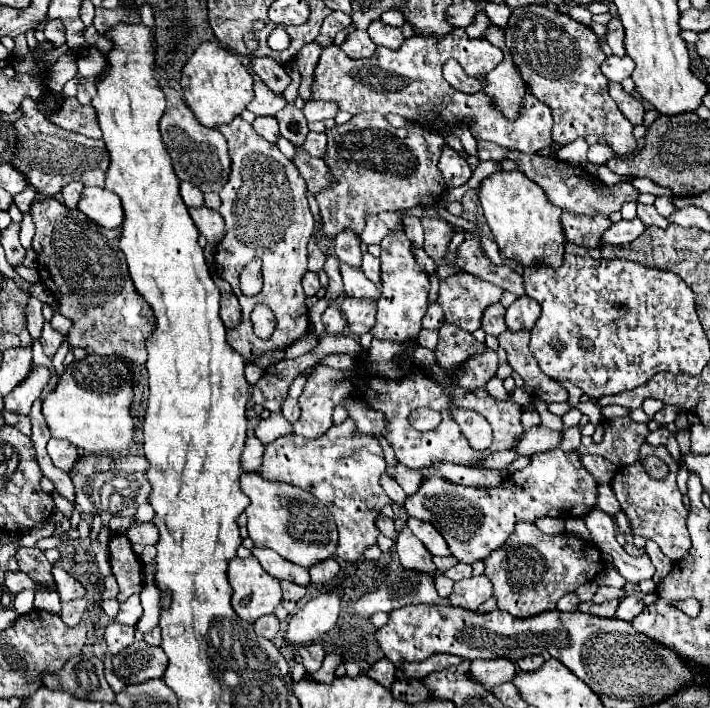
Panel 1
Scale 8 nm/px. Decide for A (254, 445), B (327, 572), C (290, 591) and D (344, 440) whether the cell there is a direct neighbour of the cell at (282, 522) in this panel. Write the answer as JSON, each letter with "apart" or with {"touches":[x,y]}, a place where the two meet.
{"A":{"touches":[250,472]},"B":{"touches":[321,561]},"C":"apart","D":{"touches":[315,497]}}

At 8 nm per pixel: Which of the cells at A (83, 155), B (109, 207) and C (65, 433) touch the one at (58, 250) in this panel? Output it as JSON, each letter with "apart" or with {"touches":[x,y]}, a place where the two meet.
{"A":{"touches":[50,196]},"B":{"touches":[95,221]},"C":{"touches":[103,356]}}

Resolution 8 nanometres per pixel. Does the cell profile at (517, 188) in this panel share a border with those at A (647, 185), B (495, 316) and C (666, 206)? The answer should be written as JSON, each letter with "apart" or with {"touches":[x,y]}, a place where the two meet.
{"A":"apart","B":"apart","C":"apart"}

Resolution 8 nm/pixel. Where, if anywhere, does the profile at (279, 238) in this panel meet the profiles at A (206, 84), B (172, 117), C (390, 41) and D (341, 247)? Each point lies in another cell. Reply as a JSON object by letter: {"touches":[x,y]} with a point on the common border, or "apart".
{"A":{"touches":[229,122]},"B":{"touches":[228,156]},"C":"apart","D":"apart"}

